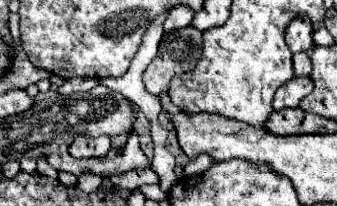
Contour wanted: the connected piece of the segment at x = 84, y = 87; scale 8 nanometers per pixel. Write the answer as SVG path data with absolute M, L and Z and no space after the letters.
M68 79L62 83L60 93L78 93L78 91L90 91L92 87L96 87L100 81L98 79Z

